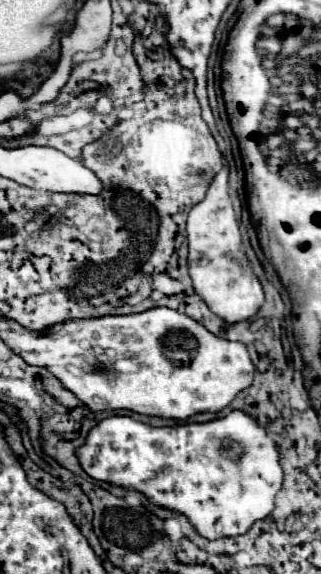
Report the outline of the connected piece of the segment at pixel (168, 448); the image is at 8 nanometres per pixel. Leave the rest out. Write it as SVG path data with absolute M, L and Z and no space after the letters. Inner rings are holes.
M232 410L228 416L216 418L212 422L192 422L172 428L154 428L134 418L110 416L90 430L86 444L76 450L76 456L84 472L94 480L134 488L146 494L154 504L188 516L198 534L208 540L244 534L256 520L268 518L274 510L274 500L284 478L280 446L268 436L266 428L258 424L258 420L242 410Z

